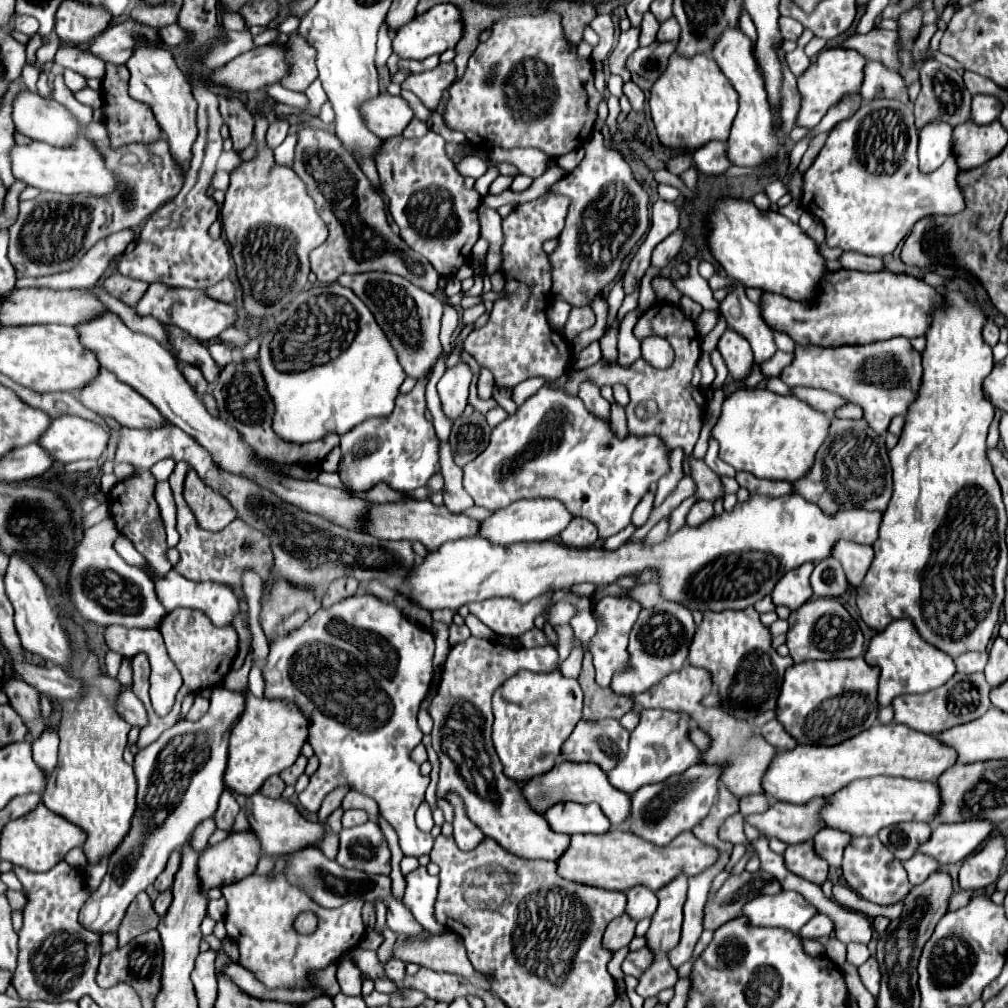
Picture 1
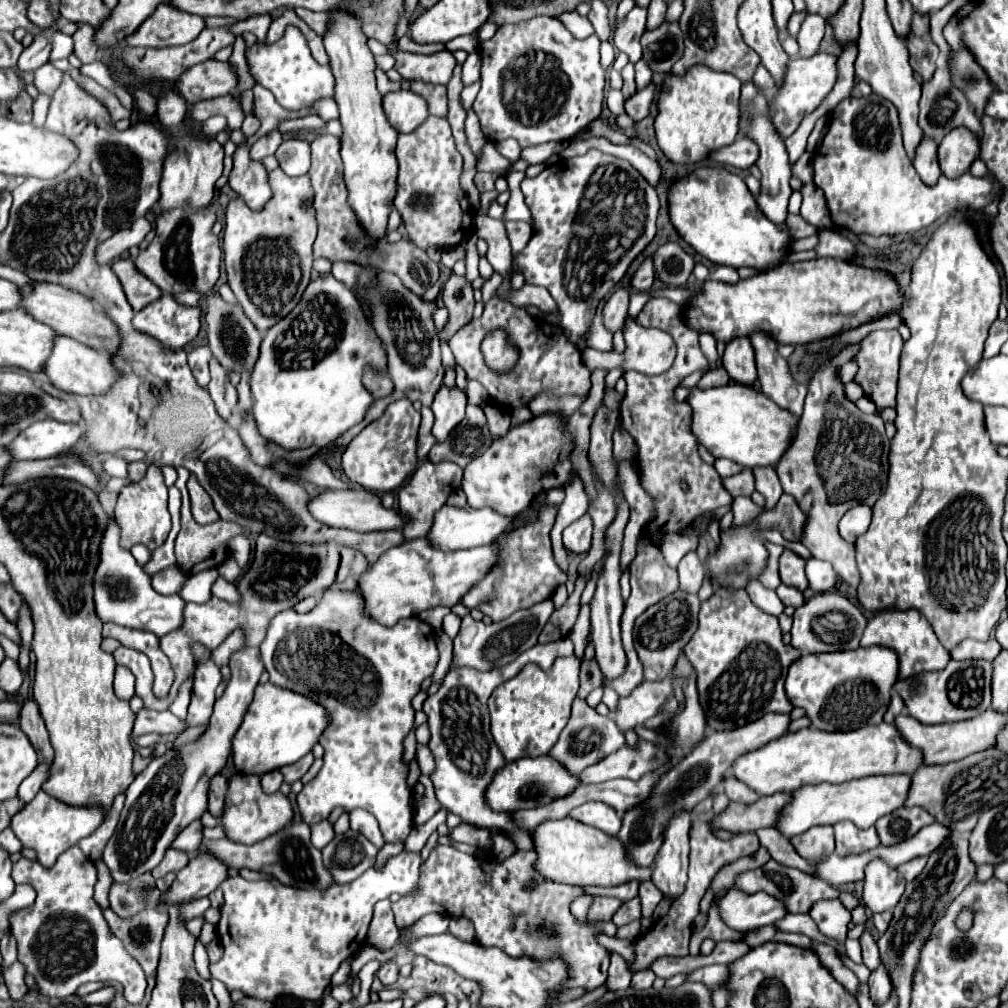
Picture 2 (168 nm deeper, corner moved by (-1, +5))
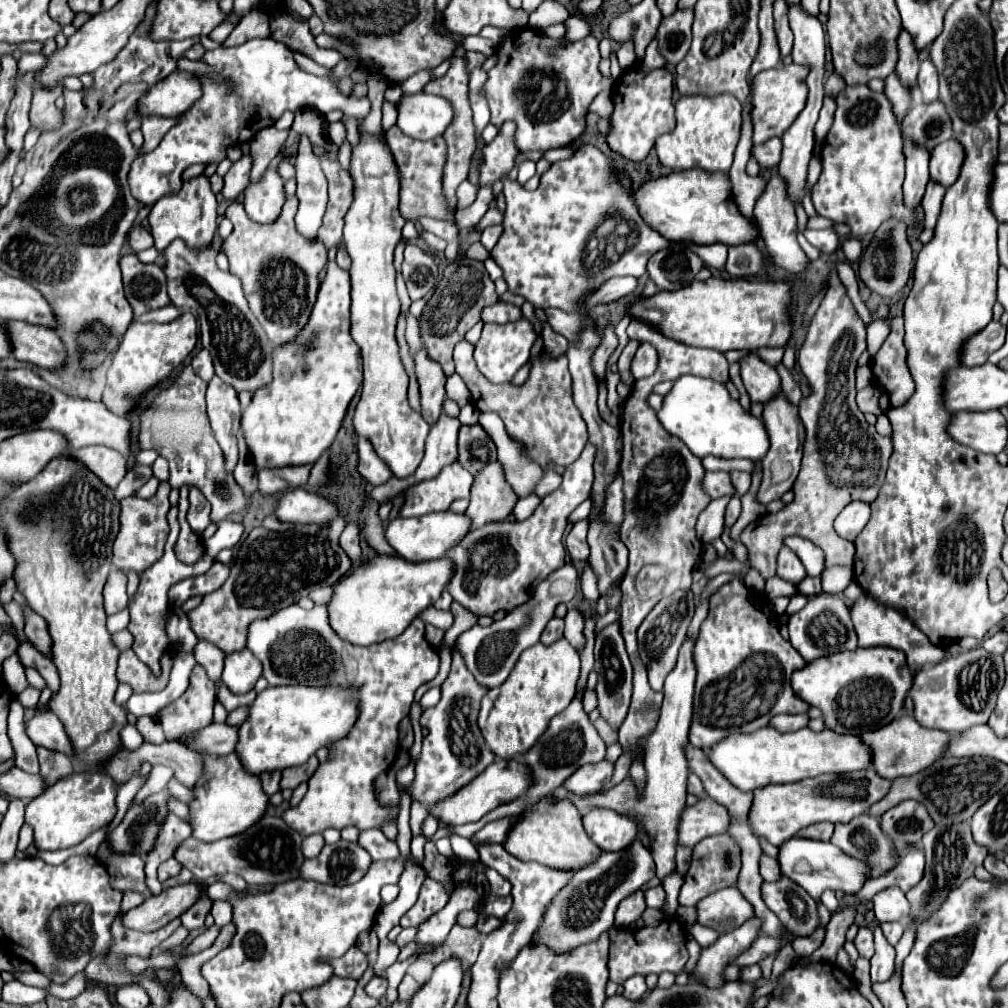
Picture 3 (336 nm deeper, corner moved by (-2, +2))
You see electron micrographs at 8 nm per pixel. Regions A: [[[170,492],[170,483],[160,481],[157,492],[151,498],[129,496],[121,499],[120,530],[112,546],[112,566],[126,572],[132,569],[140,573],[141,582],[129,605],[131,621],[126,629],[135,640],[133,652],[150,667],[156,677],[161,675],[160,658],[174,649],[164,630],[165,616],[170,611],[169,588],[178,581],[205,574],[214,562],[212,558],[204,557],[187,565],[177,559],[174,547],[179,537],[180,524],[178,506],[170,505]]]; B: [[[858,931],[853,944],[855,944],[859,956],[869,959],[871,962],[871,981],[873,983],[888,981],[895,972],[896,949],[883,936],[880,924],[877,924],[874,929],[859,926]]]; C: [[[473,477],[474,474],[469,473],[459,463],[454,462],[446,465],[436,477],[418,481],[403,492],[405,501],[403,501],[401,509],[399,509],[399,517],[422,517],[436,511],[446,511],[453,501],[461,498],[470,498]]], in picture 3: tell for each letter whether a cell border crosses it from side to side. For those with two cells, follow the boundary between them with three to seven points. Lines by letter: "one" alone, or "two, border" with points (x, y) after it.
A: two, border (171, 506), (167, 512), (169, 532), (163, 552), (140, 573)
B: two, border (873, 929), (873, 954), (870, 960)
C: one

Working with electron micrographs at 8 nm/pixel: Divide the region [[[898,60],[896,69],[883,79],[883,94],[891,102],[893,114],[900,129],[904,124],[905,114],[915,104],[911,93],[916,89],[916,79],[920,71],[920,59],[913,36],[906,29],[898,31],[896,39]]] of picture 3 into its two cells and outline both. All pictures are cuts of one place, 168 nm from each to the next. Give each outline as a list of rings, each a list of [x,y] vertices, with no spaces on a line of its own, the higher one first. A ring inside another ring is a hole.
[[[906,29],[898,31],[896,39],[898,60],[895,73],[902,83],[906,83],[912,89],[916,89],[916,79],[920,71],[920,59],[913,36]]]
[[[895,70],[889,76],[886,76],[883,82],[884,90],[882,90],[882,92],[887,96],[889,102],[891,102],[893,114],[901,129],[904,124],[905,114],[909,112],[909,109],[911,109],[916,101],[916,97],[914,99],[911,97],[914,89],[906,83],[902,83],[897,73],[895,73]]]

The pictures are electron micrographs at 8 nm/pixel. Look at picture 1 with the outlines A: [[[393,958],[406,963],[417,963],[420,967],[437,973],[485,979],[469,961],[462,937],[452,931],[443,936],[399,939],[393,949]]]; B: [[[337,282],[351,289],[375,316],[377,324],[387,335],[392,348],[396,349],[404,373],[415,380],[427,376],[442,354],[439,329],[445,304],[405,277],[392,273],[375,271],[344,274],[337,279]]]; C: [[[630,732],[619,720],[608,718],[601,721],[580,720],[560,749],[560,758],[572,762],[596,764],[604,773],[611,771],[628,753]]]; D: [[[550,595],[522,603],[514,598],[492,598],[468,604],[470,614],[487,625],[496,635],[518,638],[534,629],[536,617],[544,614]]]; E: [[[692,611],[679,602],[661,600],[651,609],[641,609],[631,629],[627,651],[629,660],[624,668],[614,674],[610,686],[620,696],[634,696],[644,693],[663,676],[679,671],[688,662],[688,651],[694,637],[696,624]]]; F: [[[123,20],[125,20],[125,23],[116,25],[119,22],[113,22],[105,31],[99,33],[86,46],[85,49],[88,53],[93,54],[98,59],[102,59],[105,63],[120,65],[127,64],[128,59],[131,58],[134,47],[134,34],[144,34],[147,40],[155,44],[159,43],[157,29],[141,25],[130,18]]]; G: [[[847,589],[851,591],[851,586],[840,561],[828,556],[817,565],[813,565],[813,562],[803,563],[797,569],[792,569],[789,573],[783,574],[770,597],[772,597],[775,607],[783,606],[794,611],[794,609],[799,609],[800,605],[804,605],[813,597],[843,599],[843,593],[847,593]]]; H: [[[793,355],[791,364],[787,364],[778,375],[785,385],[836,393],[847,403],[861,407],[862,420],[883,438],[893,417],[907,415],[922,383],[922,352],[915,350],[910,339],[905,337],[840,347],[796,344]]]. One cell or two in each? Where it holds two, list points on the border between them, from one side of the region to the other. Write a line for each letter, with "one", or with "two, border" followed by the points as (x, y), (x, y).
A: one
B: one
C: one
D: one
E: one
F: one
G: two, border (814, 565), (809, 578), (814, 596)
H: one

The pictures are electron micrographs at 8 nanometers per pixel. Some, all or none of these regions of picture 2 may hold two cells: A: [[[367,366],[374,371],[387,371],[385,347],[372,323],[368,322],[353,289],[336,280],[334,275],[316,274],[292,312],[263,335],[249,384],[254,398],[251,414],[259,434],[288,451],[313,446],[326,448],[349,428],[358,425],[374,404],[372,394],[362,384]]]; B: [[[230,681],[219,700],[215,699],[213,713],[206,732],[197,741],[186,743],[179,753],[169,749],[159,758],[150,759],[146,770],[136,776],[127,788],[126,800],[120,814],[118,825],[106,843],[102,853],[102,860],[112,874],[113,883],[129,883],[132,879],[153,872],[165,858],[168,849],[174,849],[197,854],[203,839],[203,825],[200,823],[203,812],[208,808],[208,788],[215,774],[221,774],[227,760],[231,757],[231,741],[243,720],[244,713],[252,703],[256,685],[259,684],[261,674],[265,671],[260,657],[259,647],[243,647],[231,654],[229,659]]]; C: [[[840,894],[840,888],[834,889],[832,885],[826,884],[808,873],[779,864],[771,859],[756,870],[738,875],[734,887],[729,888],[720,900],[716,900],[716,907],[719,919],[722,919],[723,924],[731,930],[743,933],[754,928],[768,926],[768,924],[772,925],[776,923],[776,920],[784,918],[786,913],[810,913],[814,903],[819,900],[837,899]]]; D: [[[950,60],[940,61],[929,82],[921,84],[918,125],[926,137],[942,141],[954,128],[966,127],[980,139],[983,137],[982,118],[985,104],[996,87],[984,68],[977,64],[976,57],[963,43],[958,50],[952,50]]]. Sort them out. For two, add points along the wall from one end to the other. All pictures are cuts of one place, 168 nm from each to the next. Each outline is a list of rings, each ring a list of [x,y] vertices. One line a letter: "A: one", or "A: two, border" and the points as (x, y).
A: one
B: two, border (199, 819), (192, 820), (185, 826), (172, 840), (170, 847)
C: two, border (732, 887), (737, 887), (748, 893), (764, 891), (777, 899), (787, 912)
D: two, border (946, 62), (951, 82), (963, 94), (974, 109), (975, 114), (981, 120)

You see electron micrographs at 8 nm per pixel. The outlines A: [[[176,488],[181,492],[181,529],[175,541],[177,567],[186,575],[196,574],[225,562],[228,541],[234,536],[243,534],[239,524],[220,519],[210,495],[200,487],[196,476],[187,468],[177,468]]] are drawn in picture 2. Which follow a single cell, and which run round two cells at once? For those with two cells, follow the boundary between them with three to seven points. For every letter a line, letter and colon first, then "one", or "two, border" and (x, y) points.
A: two, border (190, 474), (186, 487), (189, 493), (191, 515), (202, 524), (208, 524), (219, 519)

